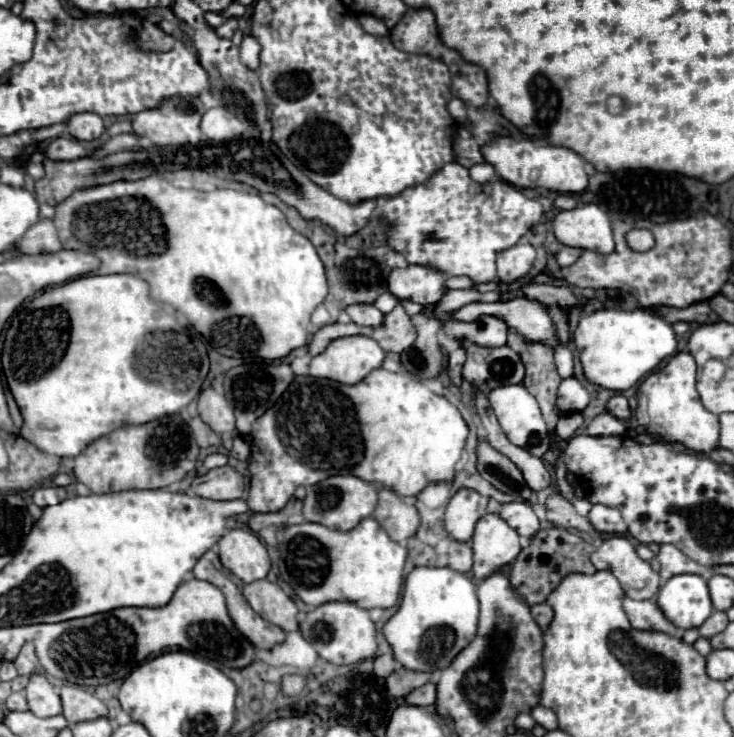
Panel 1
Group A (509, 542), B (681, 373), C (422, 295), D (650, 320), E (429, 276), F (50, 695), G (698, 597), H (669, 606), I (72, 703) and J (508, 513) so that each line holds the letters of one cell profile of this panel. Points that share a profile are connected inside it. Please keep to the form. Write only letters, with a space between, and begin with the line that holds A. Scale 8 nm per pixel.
A
B
C E
D
F
G H
I
J

